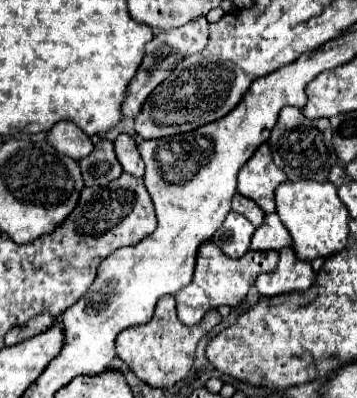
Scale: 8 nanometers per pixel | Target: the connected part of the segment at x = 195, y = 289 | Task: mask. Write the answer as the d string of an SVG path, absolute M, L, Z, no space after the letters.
M213 241L201 243L197 253L195 277L189 287L181 289L175 295L179 319L185 325L197 325L209 309L215 309L219 305L229 305L229 307L239 305L245 299L249 287L255 283L257 275L273 271L277 267L277 261L279 261L277 251L247 251L241 259L229 259Z

